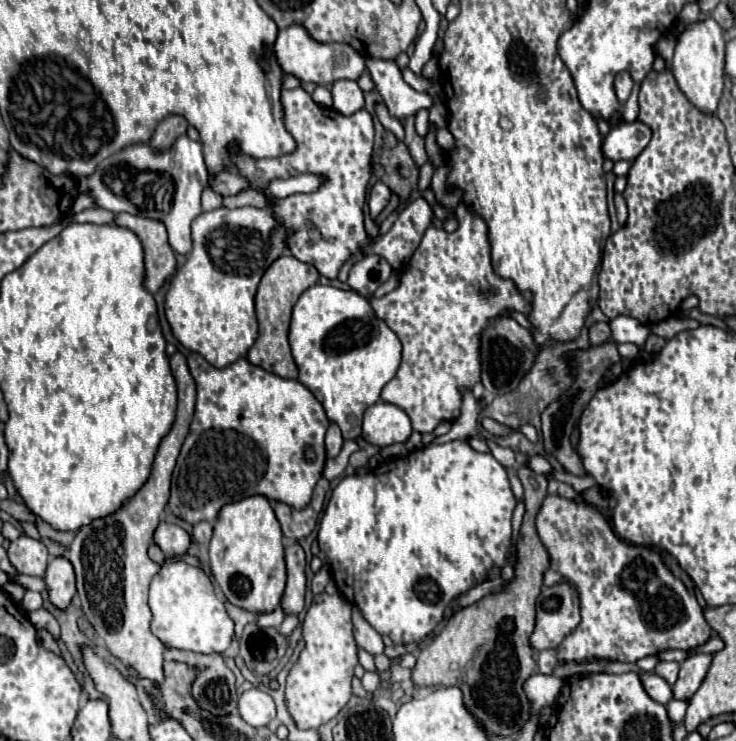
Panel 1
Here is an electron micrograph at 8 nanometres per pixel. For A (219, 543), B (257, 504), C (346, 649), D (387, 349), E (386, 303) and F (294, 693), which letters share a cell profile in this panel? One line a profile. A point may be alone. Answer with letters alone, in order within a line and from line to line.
A B
C F
D
E

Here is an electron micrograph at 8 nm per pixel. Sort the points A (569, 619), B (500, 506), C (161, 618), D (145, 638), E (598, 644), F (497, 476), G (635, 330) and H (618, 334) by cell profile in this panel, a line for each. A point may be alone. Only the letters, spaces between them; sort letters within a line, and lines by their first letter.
A
B F
C
D
E
G H

